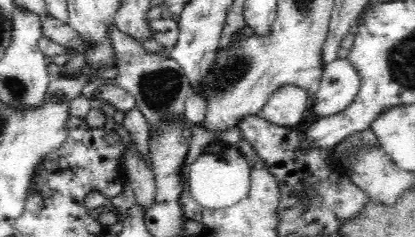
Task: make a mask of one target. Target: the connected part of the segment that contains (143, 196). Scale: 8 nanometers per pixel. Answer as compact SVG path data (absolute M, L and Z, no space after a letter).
M134 142L128 147L125 153L124 175L129 179L130 185L135 193L135 199L144 213L154 203L156 195L155 175L152 168L146 164L146 160L140 156Z

